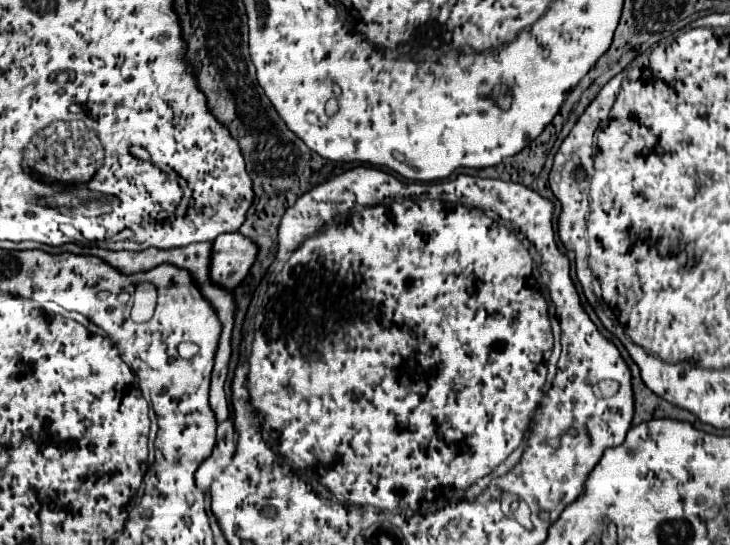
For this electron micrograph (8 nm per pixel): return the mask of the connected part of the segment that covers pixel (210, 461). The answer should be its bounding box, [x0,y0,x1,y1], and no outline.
[195,418,237,492]

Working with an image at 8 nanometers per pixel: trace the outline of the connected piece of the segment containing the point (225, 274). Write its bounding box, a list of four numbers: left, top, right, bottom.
[211,234,257,288]

